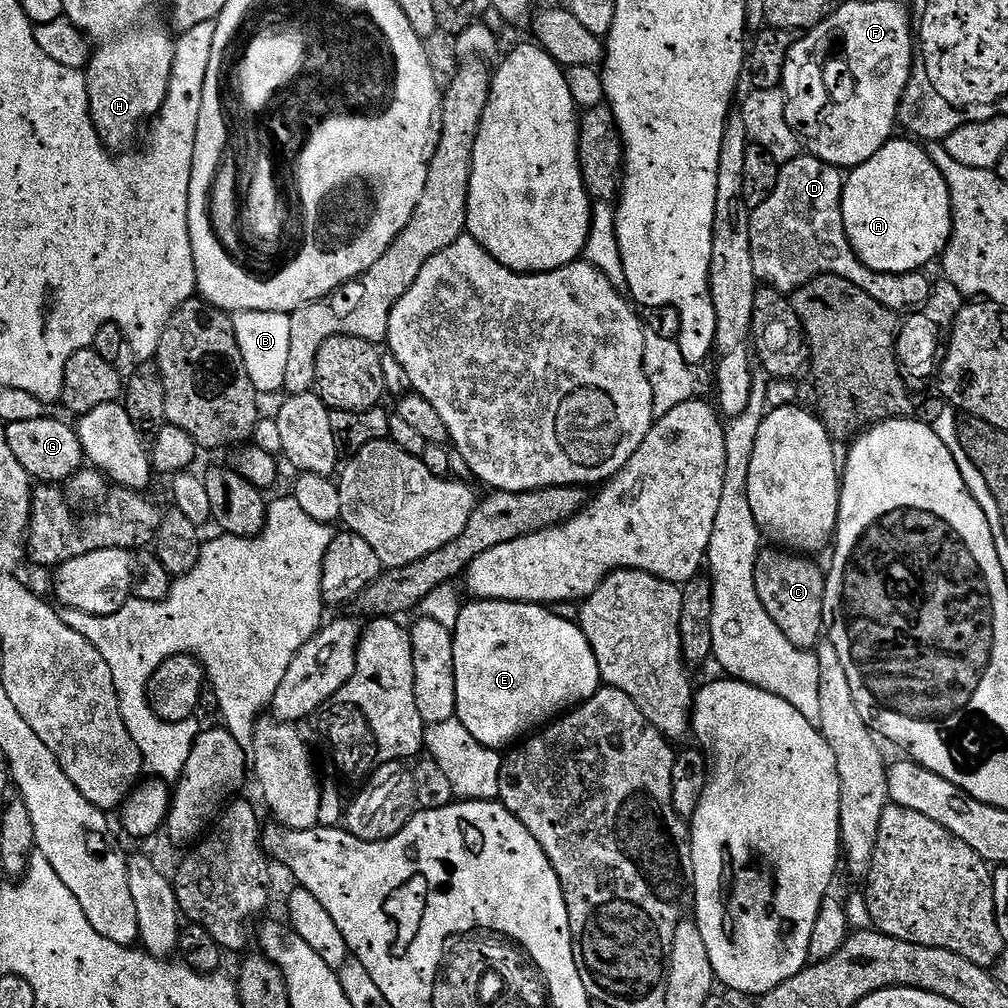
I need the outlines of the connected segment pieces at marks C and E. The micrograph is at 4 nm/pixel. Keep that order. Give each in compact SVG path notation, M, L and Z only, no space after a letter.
M768 546L761 551L756 563L758 598L766 606L766 614L778 622L778 630L794 642L794 646L815 649L825 635L824 627L824 582L825 569L815 559L791 550Z
M477 599L468 603L461 607L452 633L456 679L455 719L460 720L462 726L466 726L466 730L470 730L470 734L482 742L482 746L507 749L569 710L585 704L595 692L600 691L602 681L598 658L594 658L594 650L579 623L558 618L548 606L542 604Z

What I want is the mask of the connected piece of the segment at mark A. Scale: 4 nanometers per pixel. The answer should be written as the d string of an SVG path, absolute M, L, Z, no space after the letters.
M893 138L866 162L851 169L844 181L842 218L846 238L852 252L870 270L906 274L927 269L931 260L939 261L952 236L952 199L946 178L938 166L934 166L927 151L915 139Z

